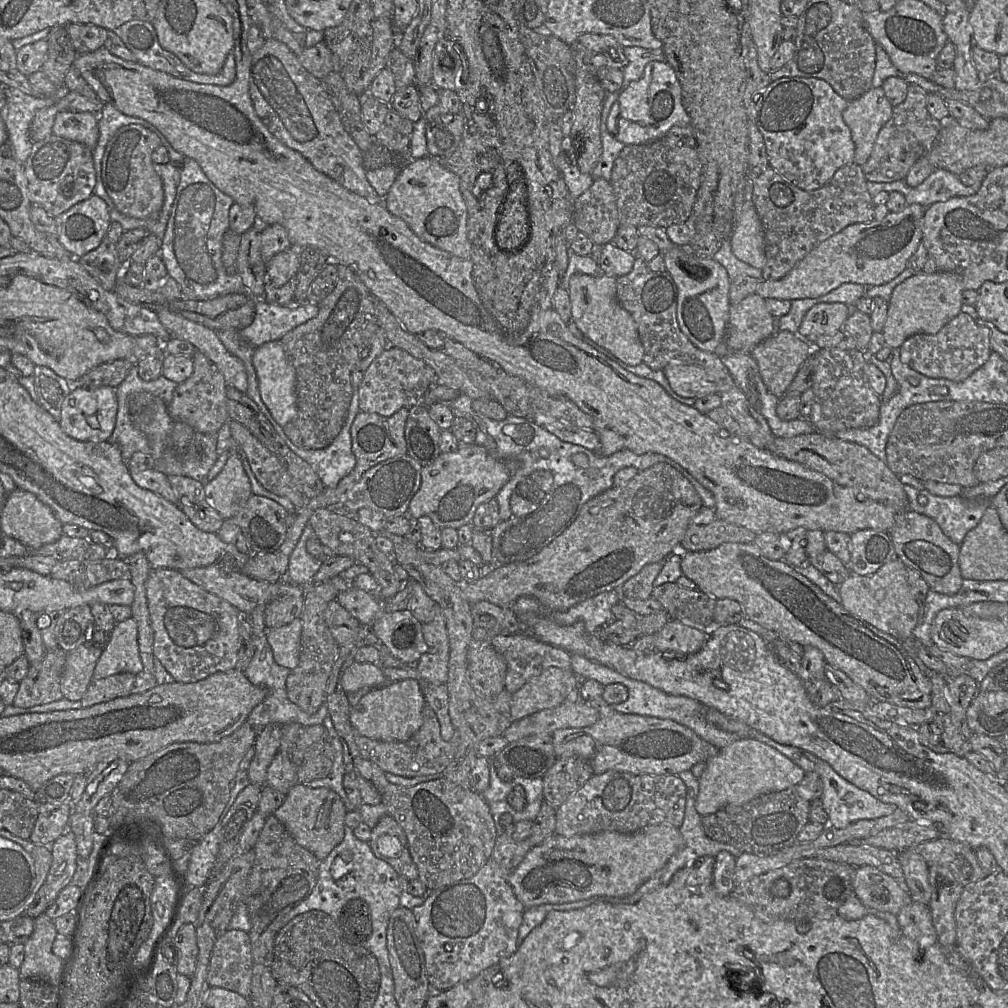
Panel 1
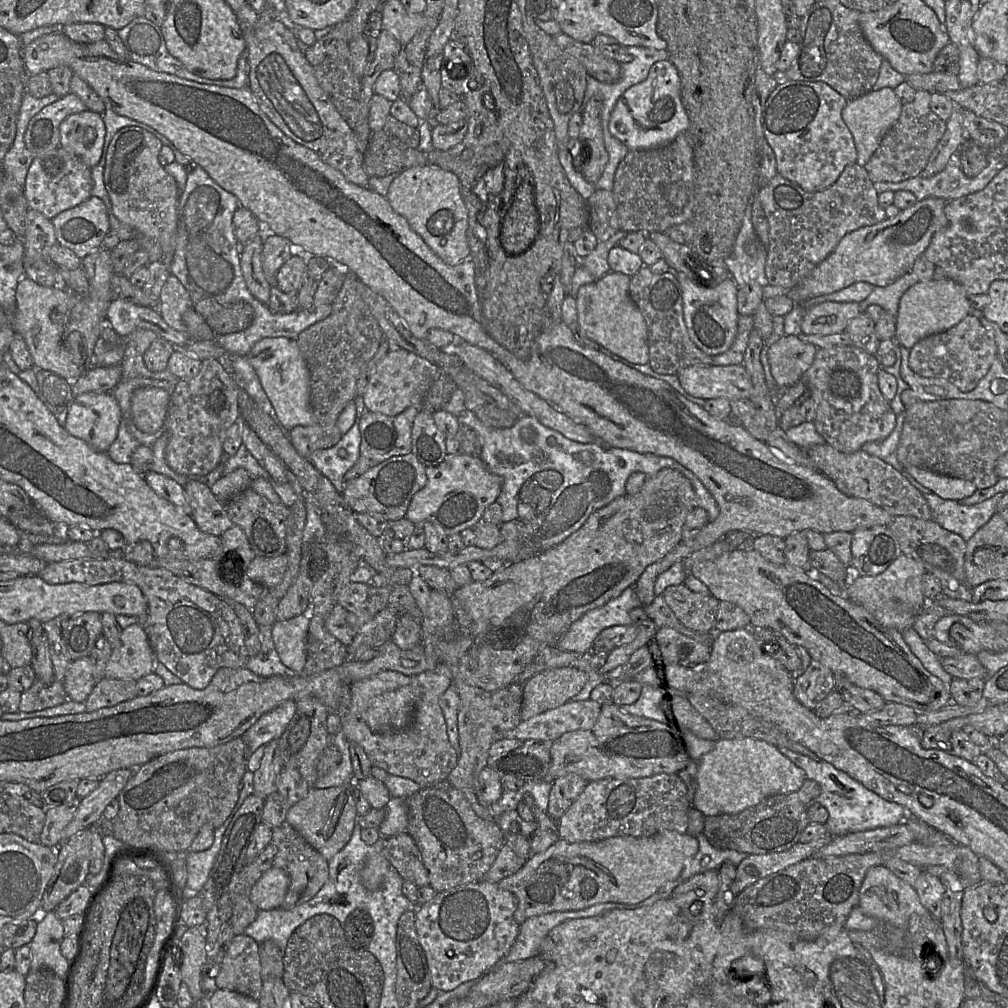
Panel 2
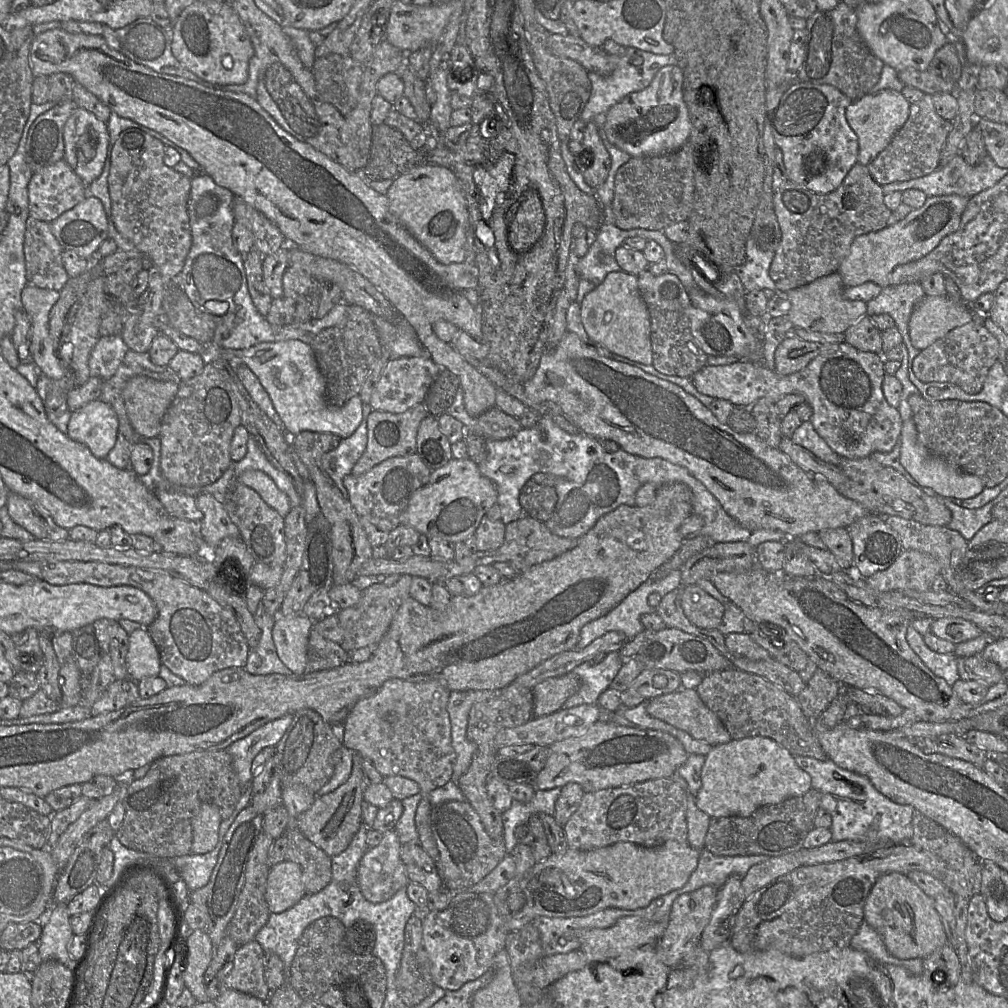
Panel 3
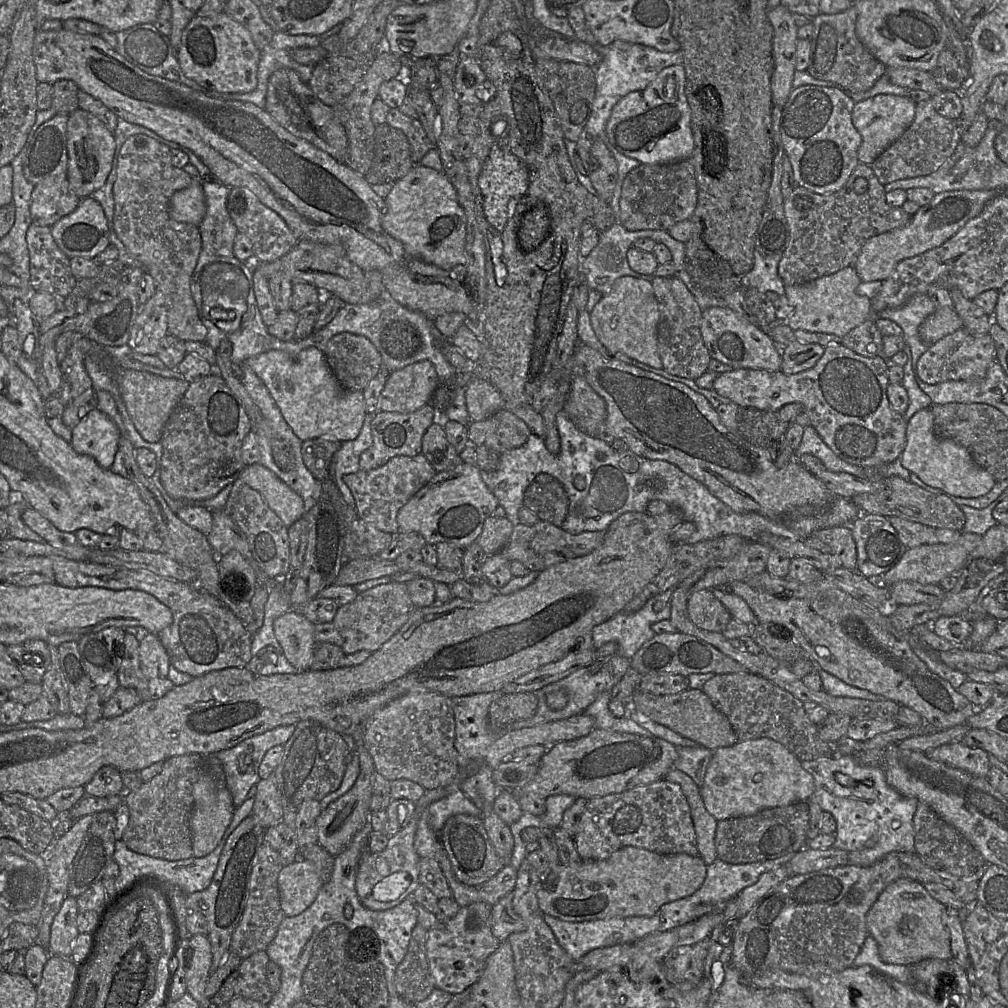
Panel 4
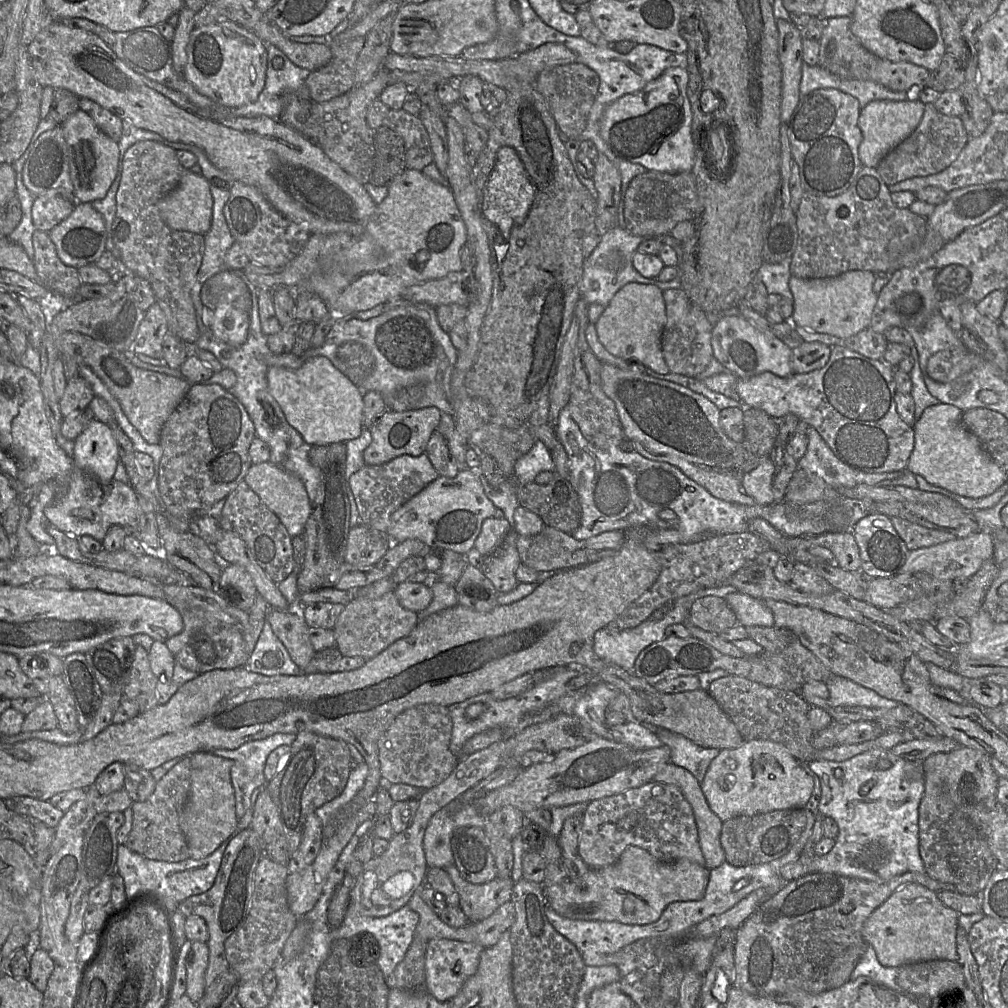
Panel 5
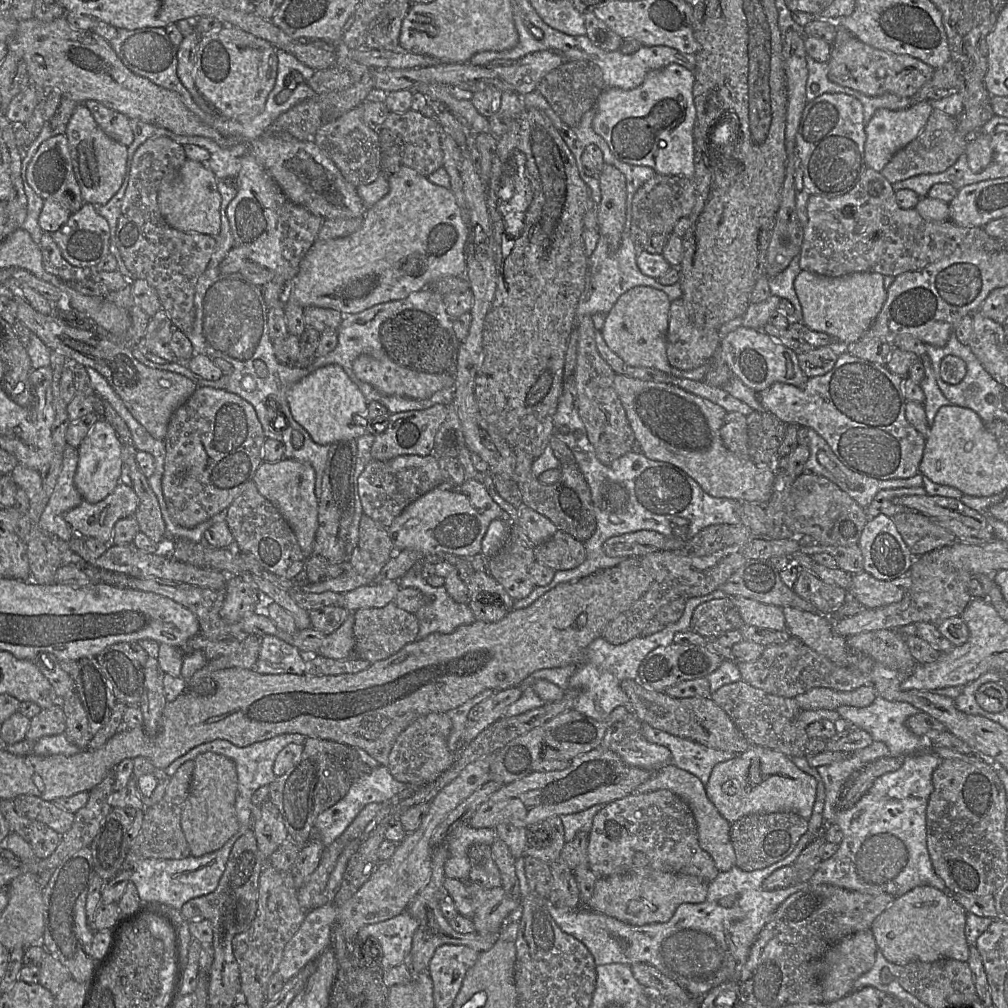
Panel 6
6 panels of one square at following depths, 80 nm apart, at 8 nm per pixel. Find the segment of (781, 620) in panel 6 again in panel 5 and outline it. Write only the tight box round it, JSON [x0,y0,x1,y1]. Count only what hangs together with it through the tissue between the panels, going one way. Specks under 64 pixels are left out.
[725,591,774,626]

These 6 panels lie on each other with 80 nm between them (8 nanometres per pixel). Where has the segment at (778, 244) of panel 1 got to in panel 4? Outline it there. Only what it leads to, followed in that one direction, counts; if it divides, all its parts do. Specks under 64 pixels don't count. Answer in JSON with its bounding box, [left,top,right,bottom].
[778,164,911,286]

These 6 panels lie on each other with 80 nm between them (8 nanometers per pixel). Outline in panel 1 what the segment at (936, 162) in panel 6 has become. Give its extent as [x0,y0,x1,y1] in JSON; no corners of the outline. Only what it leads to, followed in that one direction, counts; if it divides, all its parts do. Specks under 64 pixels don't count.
[861,84,942,182]

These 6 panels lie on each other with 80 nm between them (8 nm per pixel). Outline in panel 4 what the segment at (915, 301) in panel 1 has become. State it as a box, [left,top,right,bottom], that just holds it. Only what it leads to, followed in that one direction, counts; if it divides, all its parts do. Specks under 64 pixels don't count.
[918,308,963,346]

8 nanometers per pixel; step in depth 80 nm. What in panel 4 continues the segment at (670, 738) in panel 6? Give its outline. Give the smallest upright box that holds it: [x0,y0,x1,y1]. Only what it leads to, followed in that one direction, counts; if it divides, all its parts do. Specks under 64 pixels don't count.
[673,745,713,788]

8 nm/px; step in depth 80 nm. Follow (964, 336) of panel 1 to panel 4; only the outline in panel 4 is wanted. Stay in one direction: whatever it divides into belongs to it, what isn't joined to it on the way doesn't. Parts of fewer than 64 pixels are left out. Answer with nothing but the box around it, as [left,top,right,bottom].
[915,328,996,384]

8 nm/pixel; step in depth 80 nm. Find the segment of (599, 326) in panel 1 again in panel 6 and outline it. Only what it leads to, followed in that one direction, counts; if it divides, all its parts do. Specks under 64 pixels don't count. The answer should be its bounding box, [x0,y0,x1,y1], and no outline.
[601,286,671,374]

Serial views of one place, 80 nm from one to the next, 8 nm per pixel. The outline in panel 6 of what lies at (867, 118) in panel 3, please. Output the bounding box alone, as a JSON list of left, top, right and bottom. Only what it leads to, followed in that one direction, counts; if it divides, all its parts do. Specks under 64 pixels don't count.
[864,101,934,172]

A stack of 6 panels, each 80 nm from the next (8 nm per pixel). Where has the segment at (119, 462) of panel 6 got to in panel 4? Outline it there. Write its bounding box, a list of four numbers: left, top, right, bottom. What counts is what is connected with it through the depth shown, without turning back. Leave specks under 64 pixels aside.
[72,408,121,469]

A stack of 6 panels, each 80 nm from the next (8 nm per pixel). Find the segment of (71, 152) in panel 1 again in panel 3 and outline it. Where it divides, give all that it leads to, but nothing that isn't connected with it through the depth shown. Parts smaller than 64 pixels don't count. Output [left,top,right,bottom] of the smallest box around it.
[28,160,87,223]

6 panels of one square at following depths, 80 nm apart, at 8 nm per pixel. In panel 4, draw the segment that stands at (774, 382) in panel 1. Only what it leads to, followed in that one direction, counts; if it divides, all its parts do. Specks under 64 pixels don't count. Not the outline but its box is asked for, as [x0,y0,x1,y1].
[781,339,825,373]

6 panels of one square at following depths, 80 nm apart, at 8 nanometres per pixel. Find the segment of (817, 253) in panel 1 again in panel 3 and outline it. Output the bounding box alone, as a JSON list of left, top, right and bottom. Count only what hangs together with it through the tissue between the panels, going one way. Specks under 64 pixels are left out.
[837,194,968,288]

